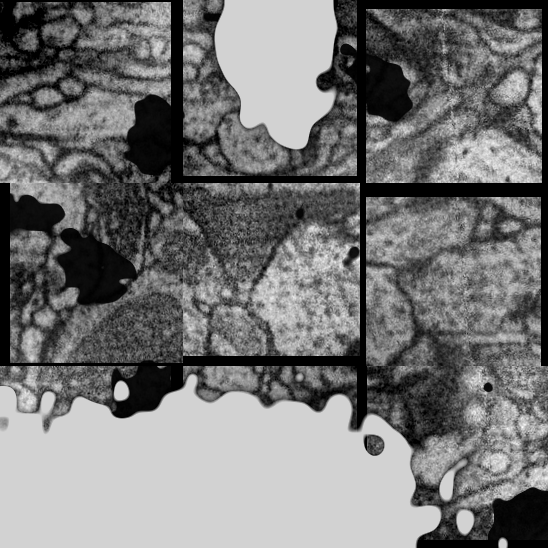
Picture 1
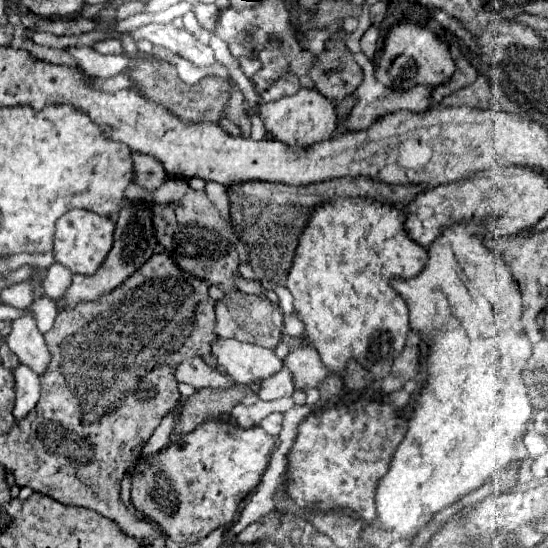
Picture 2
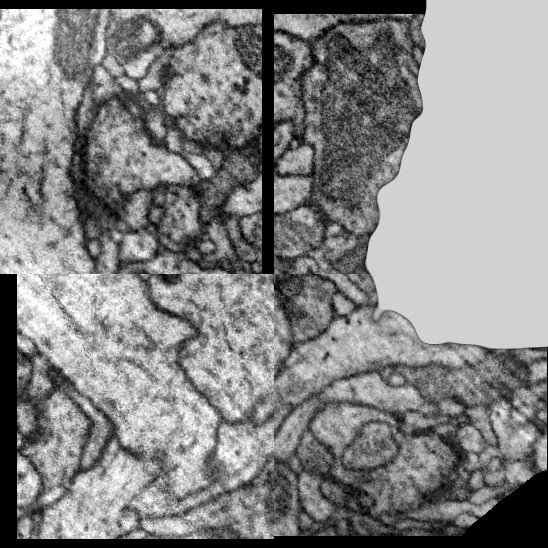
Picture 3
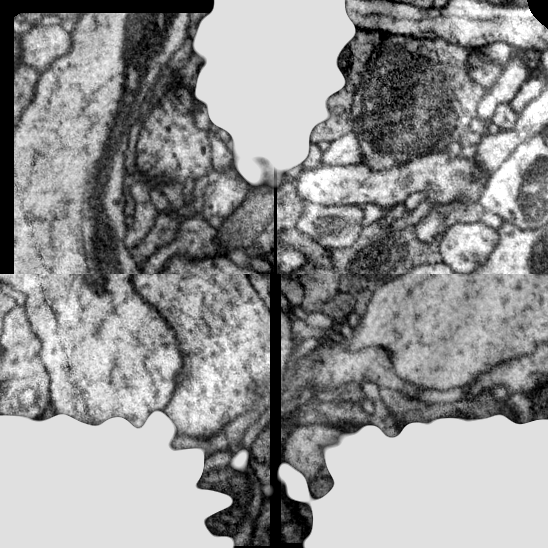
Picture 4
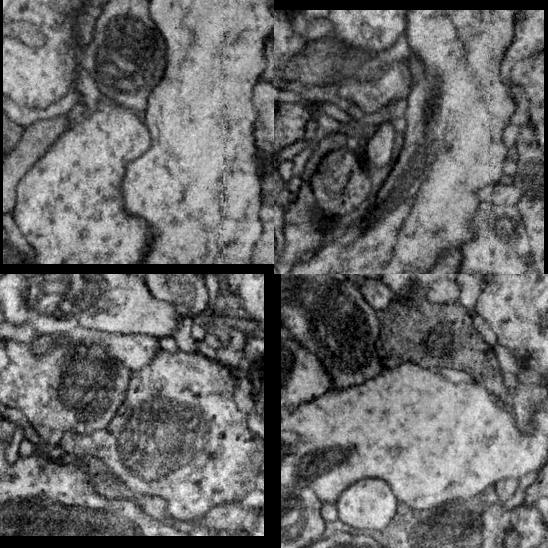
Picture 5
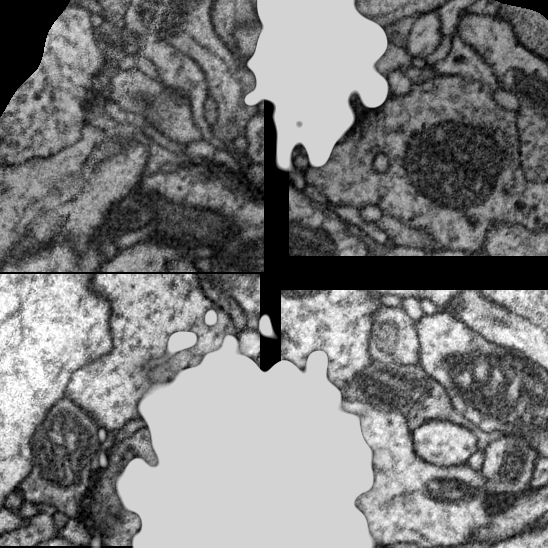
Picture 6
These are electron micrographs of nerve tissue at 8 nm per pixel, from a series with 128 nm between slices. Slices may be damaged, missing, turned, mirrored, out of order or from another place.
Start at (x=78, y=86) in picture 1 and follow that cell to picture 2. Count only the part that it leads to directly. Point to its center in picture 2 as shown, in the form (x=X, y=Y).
(x=113, y=46)

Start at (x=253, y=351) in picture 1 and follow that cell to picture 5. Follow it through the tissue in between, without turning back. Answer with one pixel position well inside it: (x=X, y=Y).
(x=175, y=282)

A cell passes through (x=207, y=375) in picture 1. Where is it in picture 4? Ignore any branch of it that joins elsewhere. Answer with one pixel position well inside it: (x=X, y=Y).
(x=445, y=180)

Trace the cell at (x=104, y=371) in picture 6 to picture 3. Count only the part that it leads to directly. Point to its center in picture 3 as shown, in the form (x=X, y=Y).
(x=252, y=338)

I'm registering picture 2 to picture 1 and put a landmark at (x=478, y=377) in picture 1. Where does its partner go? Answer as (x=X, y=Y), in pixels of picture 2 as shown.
(x=491, y=390)

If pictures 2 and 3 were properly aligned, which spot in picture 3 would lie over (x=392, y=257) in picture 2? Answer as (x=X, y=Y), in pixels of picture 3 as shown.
(x=198, y=340)

